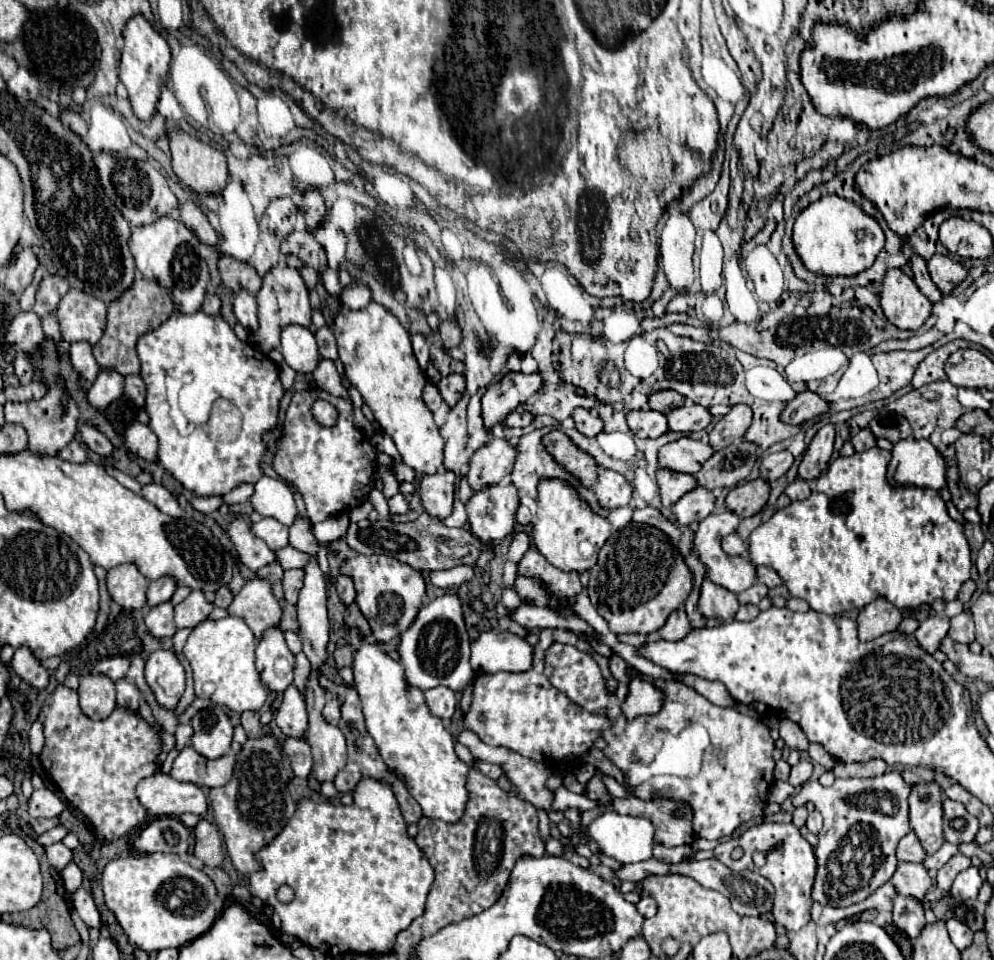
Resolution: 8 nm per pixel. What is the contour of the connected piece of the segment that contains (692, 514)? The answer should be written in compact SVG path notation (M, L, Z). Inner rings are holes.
M697 485L693 491L685 493L677 503L673 503L671 511L677 523L687 525L691 529L697 527L701 519L705 519L715 509L715 495L713 491Z

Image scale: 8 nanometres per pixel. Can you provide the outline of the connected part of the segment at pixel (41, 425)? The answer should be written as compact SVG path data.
M55 385L47 391L47 395L39 401L23 401L23 403L5 403L5 421L17 423L25 427L29 435L29 451L41 451L41 455L57 455L65 443L69 443L77 433L77 417L79 409L73 403L73 399L65 393L63 385Z

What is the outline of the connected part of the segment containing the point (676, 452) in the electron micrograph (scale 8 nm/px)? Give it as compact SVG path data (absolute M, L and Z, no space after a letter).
M681 437L671 445L665 445L659 449L659 465L671 471L695 475L713 453L715 451L709 443L703 443L691 437Z

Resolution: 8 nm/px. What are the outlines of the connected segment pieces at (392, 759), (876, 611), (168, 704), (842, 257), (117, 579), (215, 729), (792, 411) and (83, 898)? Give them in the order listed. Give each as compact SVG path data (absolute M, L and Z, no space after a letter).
M361 637L359 647L353 651L353 675L355 675L355 689L361 693L361 703L363 703L363 713L365 713L365 723L367 731L375 739L375 745L379 747L379 753L385 761L385 765L403 777L407 791L413 795L413 799L421 805L423 815L429 819L441 819L445 823L455 823L461 819L467 803L467 789L465 789L465 779L469 773L469 765L463 763L455 751L453 751L453 737L451 733L443 727L441 719L431 715L423 691L417 687L409 687L405 683L405 671L399 661L391 659L381 645L373 643L371 639Z
M875 599L865 605L857 617L859 623L859 639L873 641L883 633L891 633L901 623L901 611L891 605L887 599Z
M155 651L147 659L145 679L159 707L175 709L185 691L185 671L173 651Z
M825 195L811 203L795 221L793 245L803 259L805 267L823 275L857 275L873 265L875 257L885 245L885 233L881 225L865 215L853 201L839 195Z
M123 563L107 571L107 591L123 609L143 609L147 579L133 563Z
M217 705L207 707L205 711L199 711L193 717L193 737L191 737L191 747L207 757L207 759L217 759L229 751L231 739L233 739L233 725L225 711Z
M807 389L807 391L799 393L793 401L787 403L781 419L785 423L791 423L791 425L801 425L801 423L805 423L809 419L825 415L827 411L829 411L829 403L823 401L817 393Z
M79 889L73 893L73 905L89 929L101 929L101 925L103 925L101 913L99 913L97 905L93 903L93 897L85 889Z

